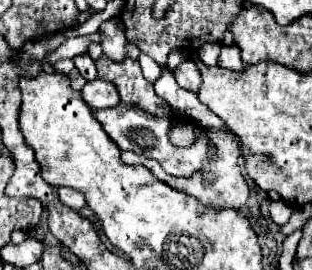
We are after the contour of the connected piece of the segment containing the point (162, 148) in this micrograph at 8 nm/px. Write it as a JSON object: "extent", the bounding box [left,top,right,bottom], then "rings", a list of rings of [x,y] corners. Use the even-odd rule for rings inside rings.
{"extent":[94,105,208,177],"rings":[[[116,105],[110,109],[100,109],[94,111],[96,121],[102,125],[102,129],[106,131],[106,135],[120,147],[120,151],[134,151],[138,155],[148,155],[152,159],[156,159],[164,171],[168,175],[174,177],[190,177],[192,173],[196,173],[202,165],[202,161],[208,155],[208,145],[206,145],[206,137],[200,137],[190,149],[180,149],[174,147],[168,139],[168,129],[170,125],[174,125],[174,119],[158,119],[158,117],[150,117],[148,113],[142,113],[142,109],[134,109],[134,105]]]}

